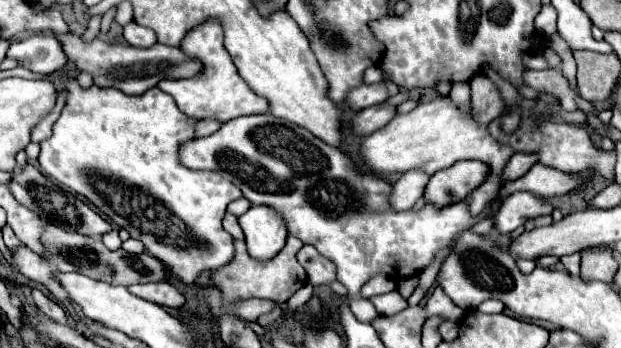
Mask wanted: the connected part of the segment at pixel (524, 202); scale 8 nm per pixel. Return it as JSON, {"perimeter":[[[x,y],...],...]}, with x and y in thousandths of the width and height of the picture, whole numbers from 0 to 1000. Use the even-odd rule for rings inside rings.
{"perimeter":[[[834,549],[824,566],[808,572],[805,601],[799,606],[799,664],[802,670],[824,670],[831,652],[844,647],[857,624],[889,618],[892,595],[882,572],[860,566],[860,555]]]}

